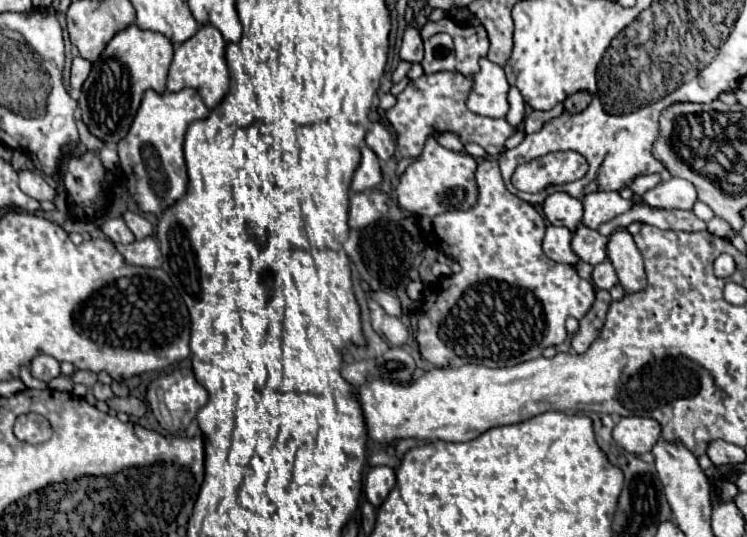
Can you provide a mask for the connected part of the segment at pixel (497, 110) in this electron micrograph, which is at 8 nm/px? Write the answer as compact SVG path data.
M482 58L480 70L472 76L472 90L466 104L474 114L504 118L510 110L506 100L508 88L510 84L504 76L504 70L498 64L492 64L488 58Z

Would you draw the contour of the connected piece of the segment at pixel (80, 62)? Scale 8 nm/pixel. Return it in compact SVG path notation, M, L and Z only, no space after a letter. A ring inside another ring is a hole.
M82 56L74 58L74 62L72 62L72 74L70 74L70 86L72 86L74 90L82 88L82 84L86 82L90 70L92 70L92 62L84 60Z

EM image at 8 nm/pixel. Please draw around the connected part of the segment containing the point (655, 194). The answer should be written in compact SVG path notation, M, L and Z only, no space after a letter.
M672 178L668 182L660 182L652 190L648 190L644 196L640 196L640 200L642 200L642 204L648 204L654 208L692 210L692 204L696 202L696 188L688 180Z

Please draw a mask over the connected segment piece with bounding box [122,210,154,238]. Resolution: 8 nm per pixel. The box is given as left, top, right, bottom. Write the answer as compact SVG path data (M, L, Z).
M124 212L124 222L128 224L128 228L134 232L134 236L136 238L146 238L146 236L152 236L152 232L154 232L154 228L152 228L152 224L142 216L142 214L138 214L138 212Z

